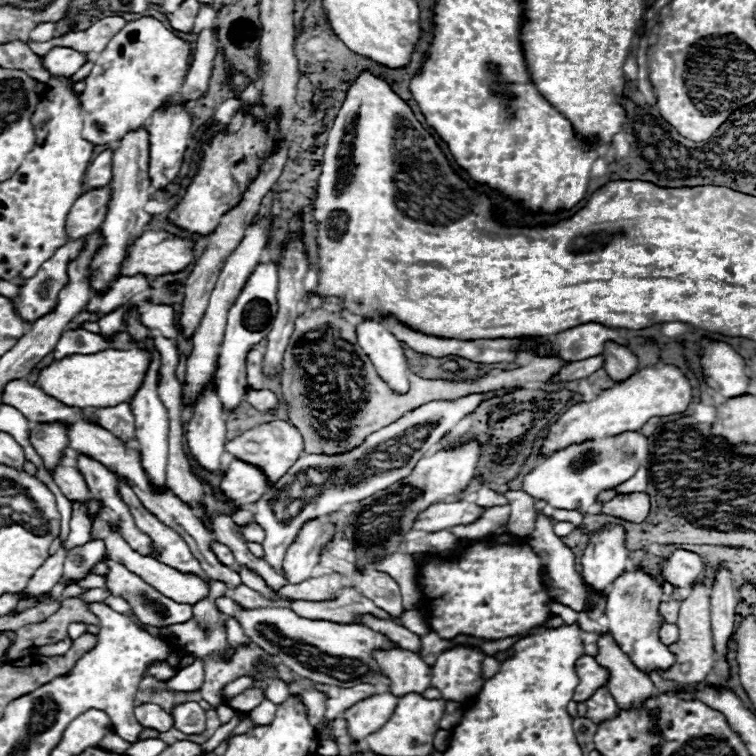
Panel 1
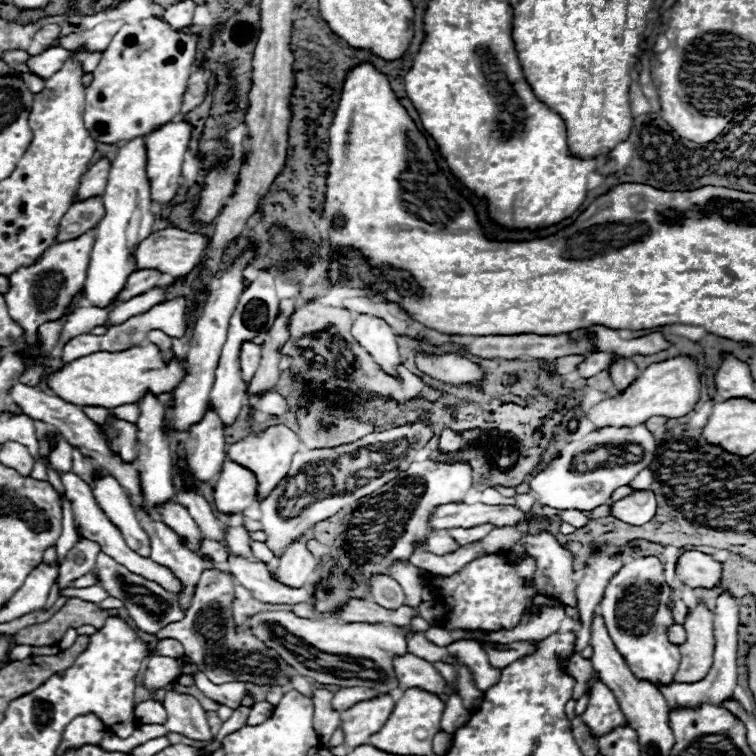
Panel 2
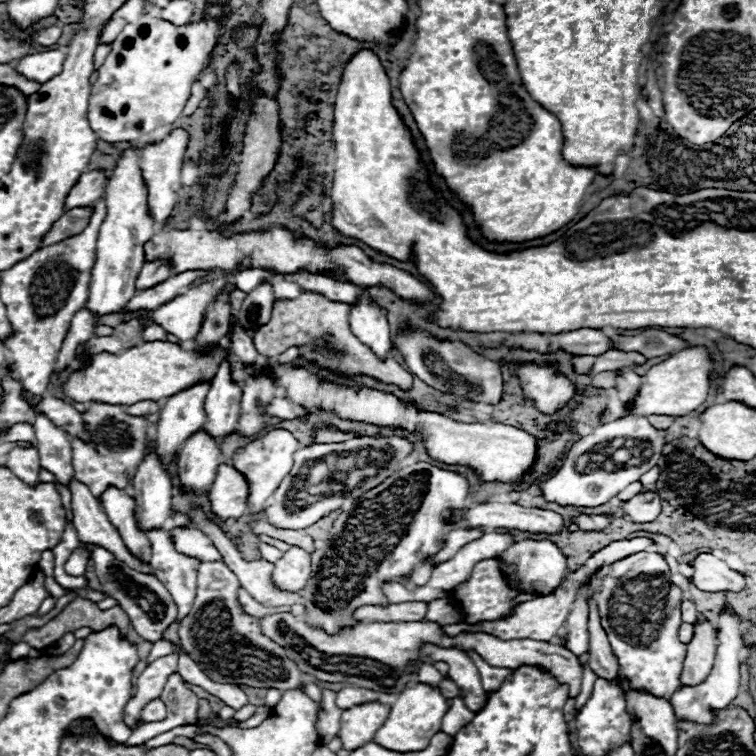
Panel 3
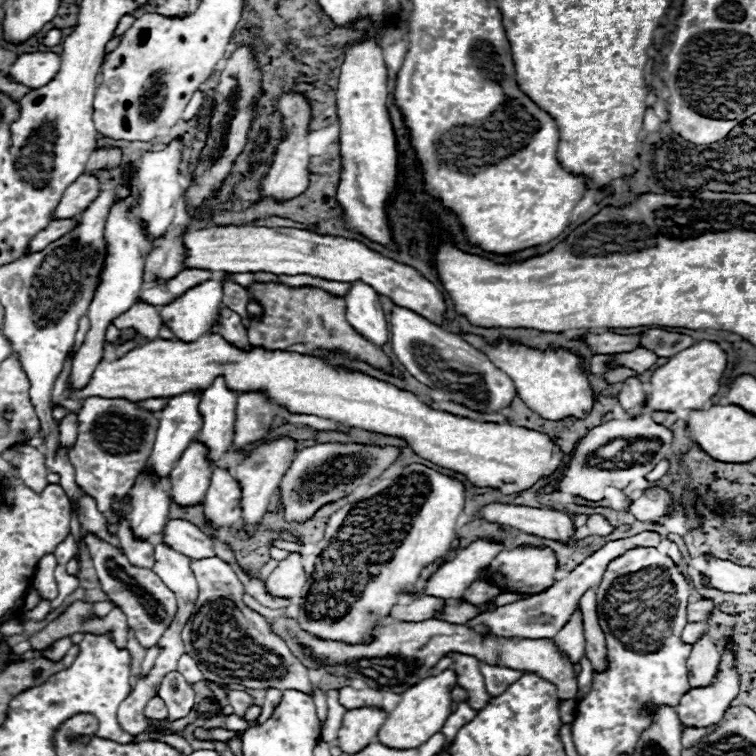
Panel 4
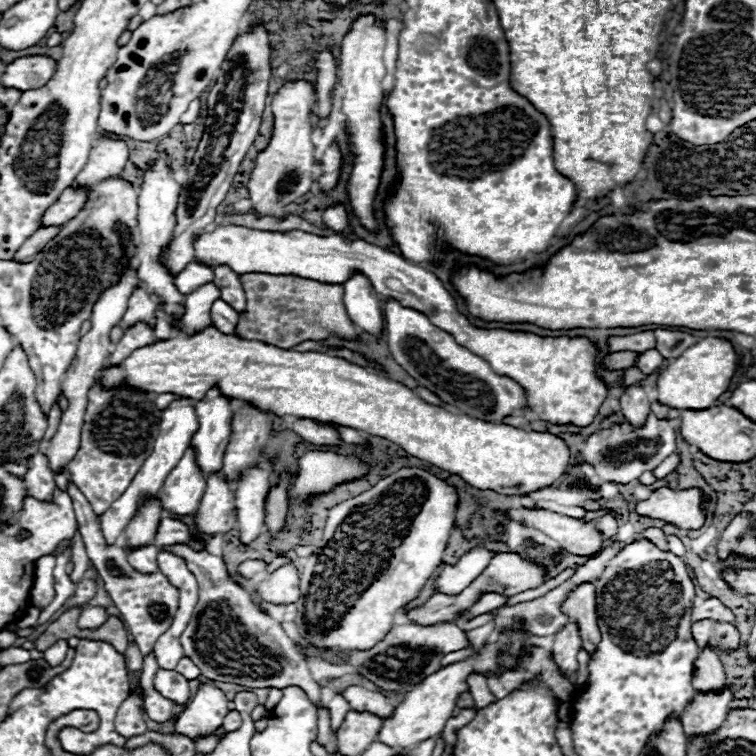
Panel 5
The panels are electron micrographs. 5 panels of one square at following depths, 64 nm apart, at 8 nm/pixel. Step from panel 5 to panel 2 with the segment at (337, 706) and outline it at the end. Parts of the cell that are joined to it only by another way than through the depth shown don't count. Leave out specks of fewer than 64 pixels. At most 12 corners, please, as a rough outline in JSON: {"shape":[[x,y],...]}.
{"shape":[[314,690],[314,728],[328,742],[340,726],[330,690]]}

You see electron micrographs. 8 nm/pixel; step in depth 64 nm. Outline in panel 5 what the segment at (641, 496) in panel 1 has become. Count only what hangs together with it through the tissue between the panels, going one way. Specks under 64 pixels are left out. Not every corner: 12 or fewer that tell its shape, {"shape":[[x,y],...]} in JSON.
{"shape":[[656,488],[636,514],[696,530],[706,520],[696,488]]}

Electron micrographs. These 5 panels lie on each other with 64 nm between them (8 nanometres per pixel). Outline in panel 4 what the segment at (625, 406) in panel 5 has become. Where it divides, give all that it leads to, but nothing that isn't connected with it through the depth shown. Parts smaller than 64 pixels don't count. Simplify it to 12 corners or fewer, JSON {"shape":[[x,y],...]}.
{"shape":[[632,376],[622,382],[622,408],[632,416],[644,410],[644,386]]}

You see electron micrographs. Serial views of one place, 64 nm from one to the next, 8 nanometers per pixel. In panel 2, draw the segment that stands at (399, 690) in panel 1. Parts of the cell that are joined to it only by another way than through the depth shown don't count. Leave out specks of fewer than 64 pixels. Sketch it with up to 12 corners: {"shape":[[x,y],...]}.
{"shape":[[414,654],[394,656],[402,692],[450,694],[434,666]]}

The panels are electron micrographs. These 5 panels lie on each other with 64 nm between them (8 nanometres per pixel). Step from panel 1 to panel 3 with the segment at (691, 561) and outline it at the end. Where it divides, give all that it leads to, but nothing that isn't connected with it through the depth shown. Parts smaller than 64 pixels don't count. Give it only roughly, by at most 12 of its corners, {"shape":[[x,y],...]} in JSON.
{"shape":[[712,554],[690,560],[700,590],[744,588],[742,574]]}

